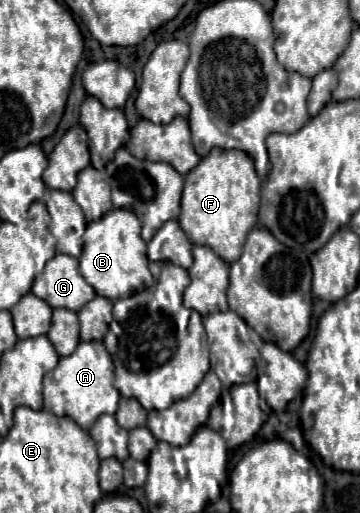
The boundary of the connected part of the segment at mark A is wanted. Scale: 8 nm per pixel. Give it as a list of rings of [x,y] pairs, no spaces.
[[[80,342],[78,348],[70,356],[60,358],[58,366],[44,378],[44,408],[48,412],[54,412],[56,416],[68,416],[80,428],[88,430],[100,414],[114,414],[118,408],[120,394],[112,382],[114,382],[114,364],[112,364],[112,356],[106,352],[104,344],[102,342]]]

